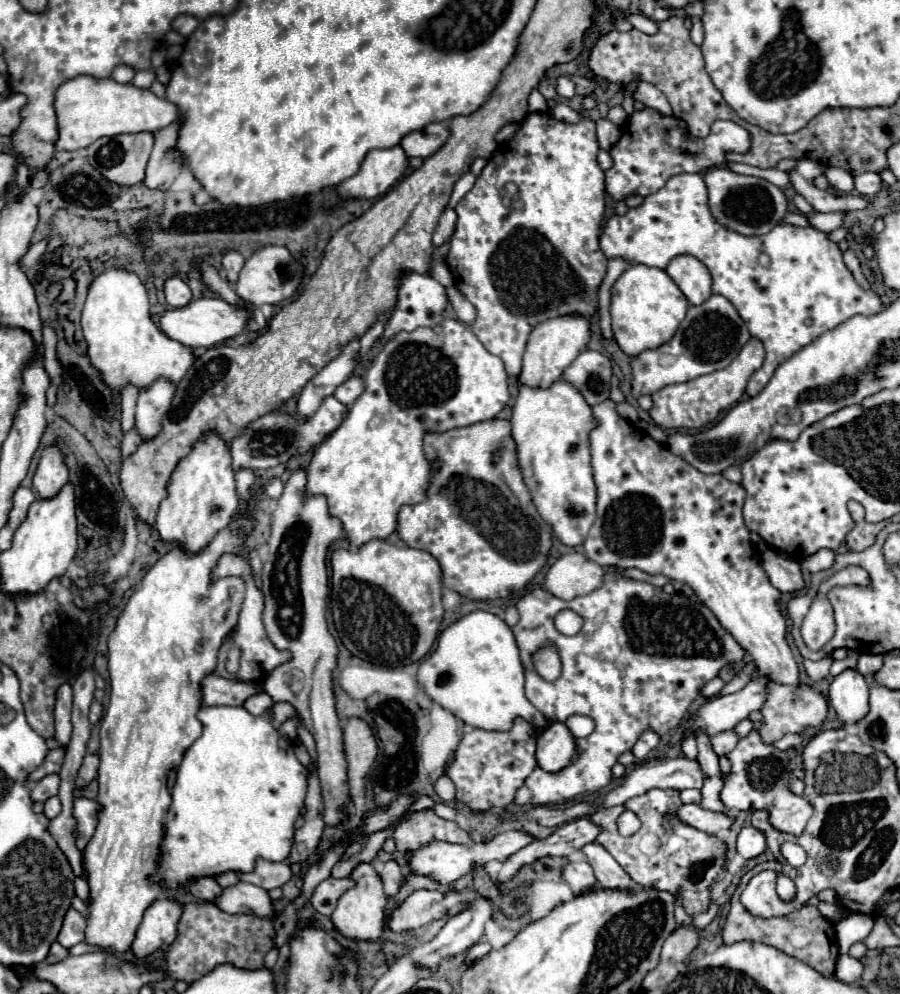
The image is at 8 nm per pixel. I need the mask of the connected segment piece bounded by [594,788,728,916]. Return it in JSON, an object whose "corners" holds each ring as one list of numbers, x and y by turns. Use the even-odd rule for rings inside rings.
{"corners":[[652,788,646,794,630,798,620,808,604,808,594,820,594,824,600,826,600,834,594,842,600,842,600,846,604,846,616,858,616,862,620,862,620,866,638,886,666,890,674,896,682,896,686,914,696,916,706,912,712,902,710,890,724,872,728,848,722,838,680,822,680,818,676,816,680,806,682,800,678,790],[626,808,640,816,642,828,636,834,624,838,618,834,616,820]]}

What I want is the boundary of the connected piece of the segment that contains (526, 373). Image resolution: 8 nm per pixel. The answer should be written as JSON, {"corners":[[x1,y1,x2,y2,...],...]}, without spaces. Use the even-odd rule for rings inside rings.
{"corners":[[568,314,568,316,540,322,530,332,530,338,526,344,520,384,528,384,534,388,550,386,562,376,562,372,572,364,576,354,580,354,580,350,586,348,588,342,590,342,590,318,584,314]]}

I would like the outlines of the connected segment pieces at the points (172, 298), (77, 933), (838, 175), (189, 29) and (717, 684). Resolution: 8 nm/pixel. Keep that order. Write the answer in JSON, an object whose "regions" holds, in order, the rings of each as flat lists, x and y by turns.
{"regions":[[[172,276,164,282,164,294,166,294,166,302,174,308,182,308,192,300,192,292,188,284,178,276]],[[70,908,64,918,62,930,58,934,58,942,64,948,72,948,74,944,84,942,84,930,86,930,86,920,74,908]],[[832,168,832,186,840,192,852,192,854,190,854,180,852,180,852,174,848,174,846,170,842,168]],[[178,16,178,18,172,22,172,30,176,30,176,32,182,34,182,36,192,34,196,26,198,26,198,20,196,20,194,16]],[[714,678,714,680,706,682,706,684,700,688,700,696,704,696,704,698,712,698,712,696,716,696,722,688,724,688,724,680]]]}

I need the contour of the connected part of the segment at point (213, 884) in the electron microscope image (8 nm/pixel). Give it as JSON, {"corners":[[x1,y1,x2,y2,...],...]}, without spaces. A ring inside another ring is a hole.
{"corners":[[204,876,204,878,198,878,198,880,192,880,188,884,188,890,198,898,198,900,208,900,208,902,214,902,214,898,222,892,222,888,218,886,218,882,210,876]]}

